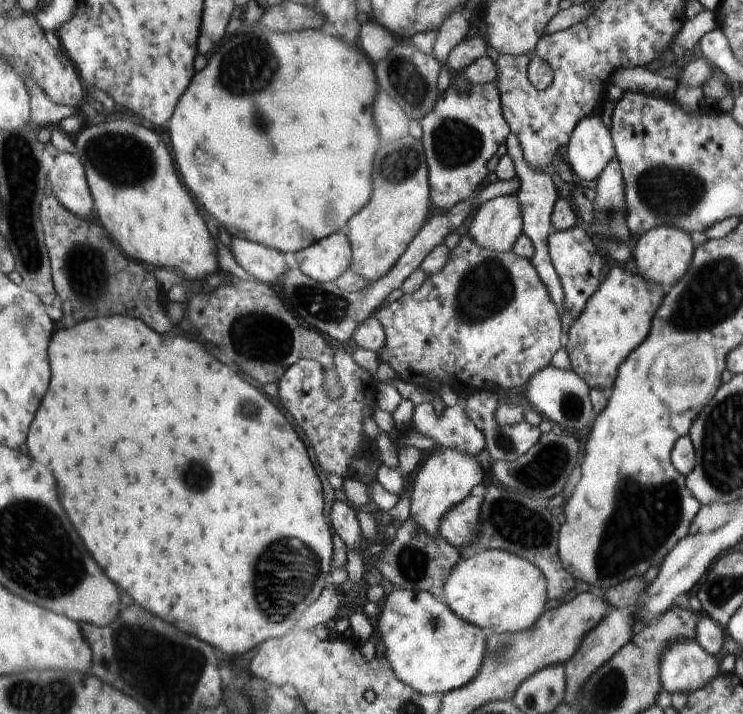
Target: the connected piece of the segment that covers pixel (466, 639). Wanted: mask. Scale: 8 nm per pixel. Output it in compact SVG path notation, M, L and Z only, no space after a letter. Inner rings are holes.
M405 589L394 590L374 610L380 617L375 640L384 642L384 655L388 658L396 678L400 678L416 692L444 695L467 686L479 674L486 656L489 633L454 614L432 594Z

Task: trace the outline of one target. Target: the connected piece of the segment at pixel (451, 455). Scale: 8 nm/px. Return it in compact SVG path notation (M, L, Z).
M436 448L425 455L422 464L413 475L410 486L410 517L428 534L439 535L438 526L444 514L447 514L452 506L465 500L472 488L483 482L483 478L484 473L476 456L454 448Z

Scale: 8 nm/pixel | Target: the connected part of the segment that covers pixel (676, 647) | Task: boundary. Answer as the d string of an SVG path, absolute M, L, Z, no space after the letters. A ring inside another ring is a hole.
M690 638L676 640L660 654L658 676L668 693L690 693L704 688L720 673L719 664L698 642Z

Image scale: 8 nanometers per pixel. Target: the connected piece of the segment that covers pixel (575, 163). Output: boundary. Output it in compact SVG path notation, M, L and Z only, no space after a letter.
M598 114L578 122L563 156L576 180L596 180L615 156L610 130Z

